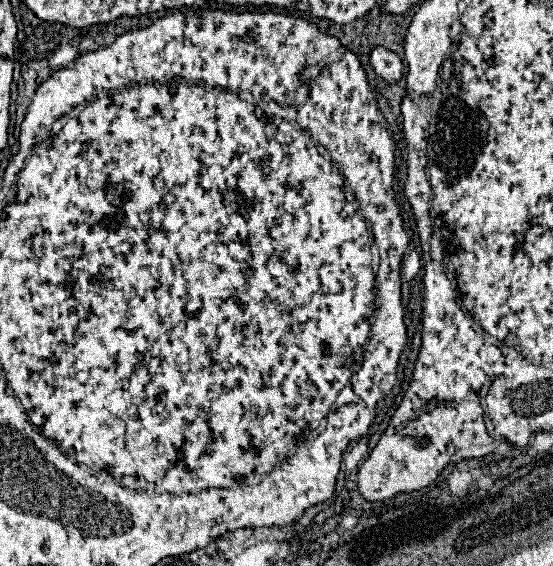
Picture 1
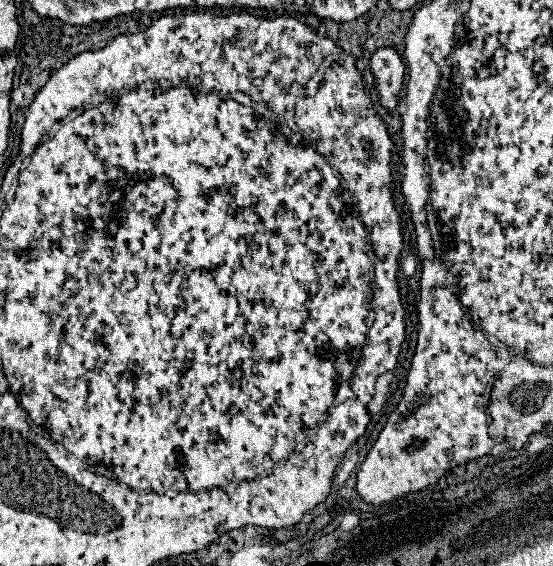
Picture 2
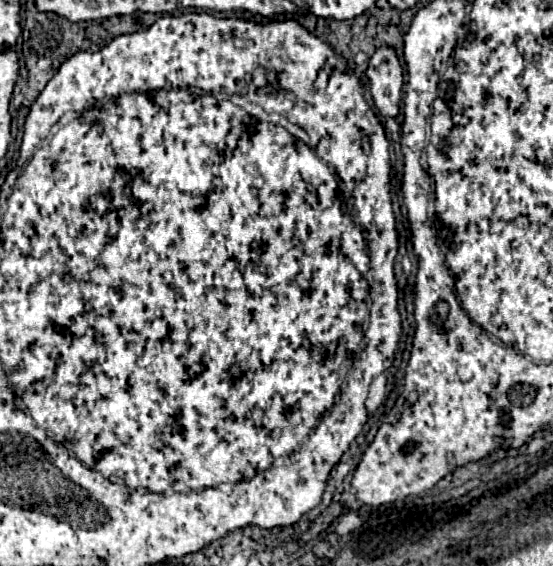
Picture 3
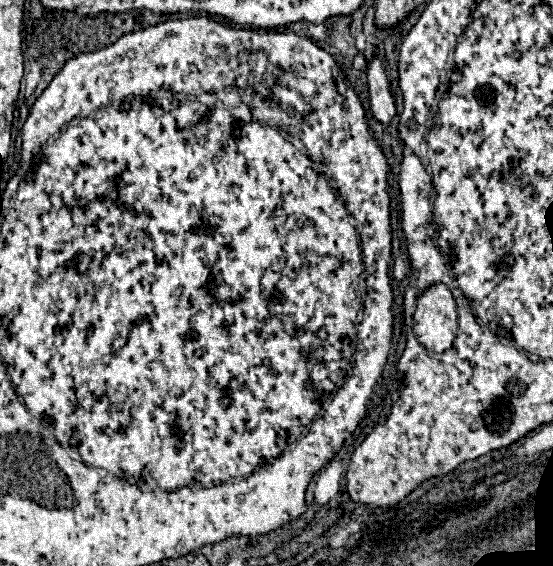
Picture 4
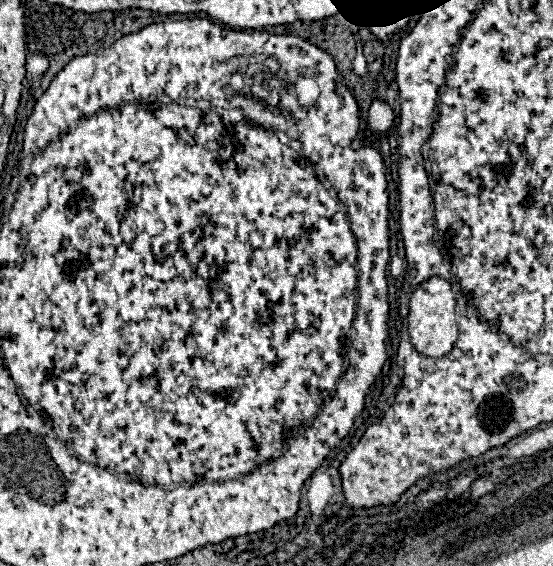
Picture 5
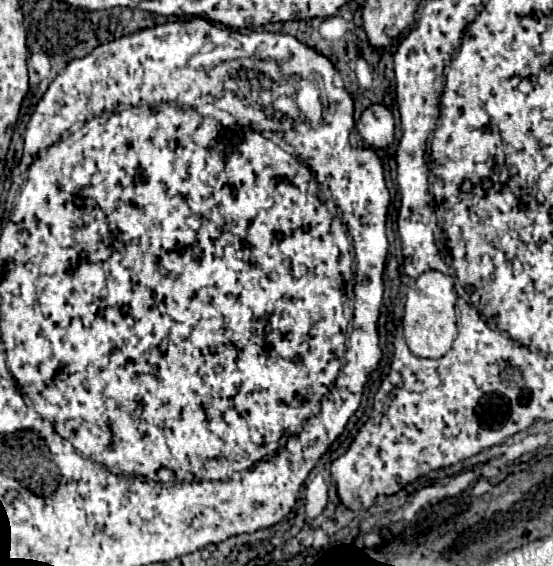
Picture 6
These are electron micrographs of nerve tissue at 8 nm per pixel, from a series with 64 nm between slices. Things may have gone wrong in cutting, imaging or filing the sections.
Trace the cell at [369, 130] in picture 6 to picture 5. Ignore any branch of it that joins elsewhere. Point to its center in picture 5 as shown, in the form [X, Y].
[381, 116]

